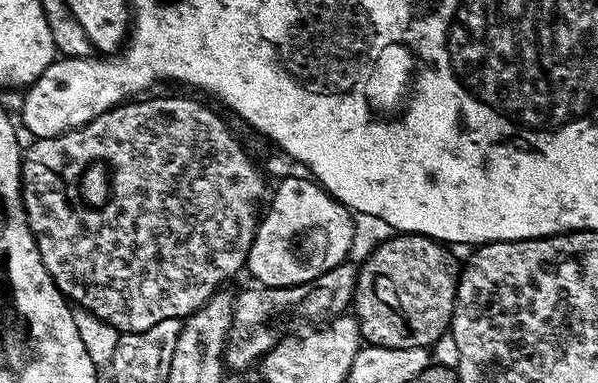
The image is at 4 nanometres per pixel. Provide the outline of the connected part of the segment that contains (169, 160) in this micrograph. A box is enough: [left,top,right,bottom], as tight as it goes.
[21,96,267,334]

